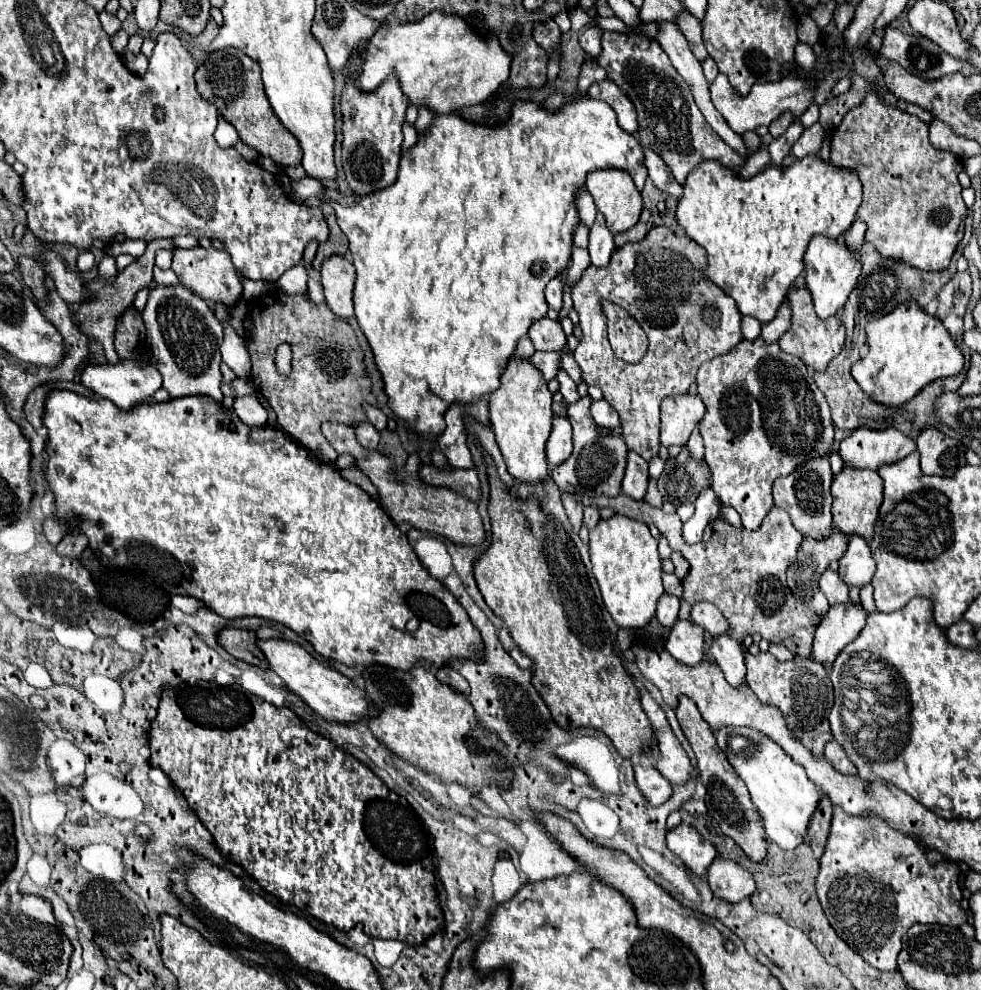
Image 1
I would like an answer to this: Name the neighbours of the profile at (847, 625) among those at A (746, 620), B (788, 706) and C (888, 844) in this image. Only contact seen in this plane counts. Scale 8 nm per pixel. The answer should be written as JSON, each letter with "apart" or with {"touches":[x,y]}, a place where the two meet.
{"A":{"touches":[815,631]},"B":{"touches":[819,663]},"C":"apart"}

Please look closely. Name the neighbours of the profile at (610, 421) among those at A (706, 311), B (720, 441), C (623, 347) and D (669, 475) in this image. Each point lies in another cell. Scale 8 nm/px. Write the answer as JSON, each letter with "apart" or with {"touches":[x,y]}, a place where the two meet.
{"A":{"touches":[613,408]},"B":"apart","C":"apart","D":"apart"}

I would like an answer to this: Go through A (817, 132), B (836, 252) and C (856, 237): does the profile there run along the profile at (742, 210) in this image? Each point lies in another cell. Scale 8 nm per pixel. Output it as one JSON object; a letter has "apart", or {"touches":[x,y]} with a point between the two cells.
{"A":{"touches":[804,156]},"B":{"touches":[809,243]},"C":{"touches":[849,227]}}

